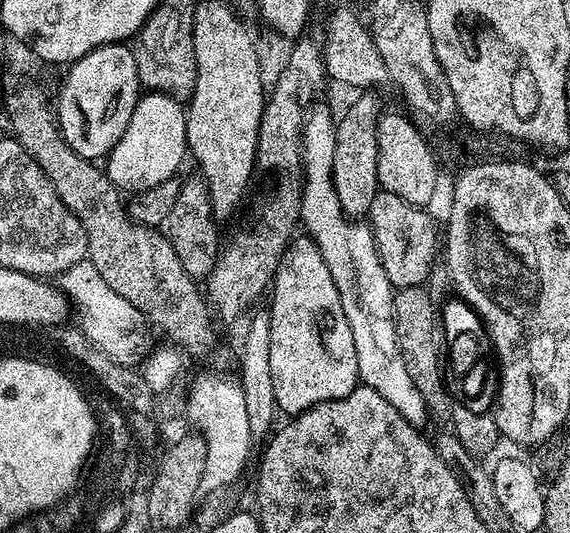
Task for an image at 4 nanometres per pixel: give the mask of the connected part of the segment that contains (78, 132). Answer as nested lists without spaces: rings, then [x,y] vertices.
[[[125,44],[100,46],[79,61],[68,67],[65,79],[61,82],[61,91],[55,100],[55,117],[57,129],[61,131],[61,139],[81,158],[101,160],[109,155],[115,144],[123,136],[127,124],[131,120],[131,112],[135,112],[135,104],[143,93],[139,80],[139,72],[135,68],[135,56],[132,49]]]

